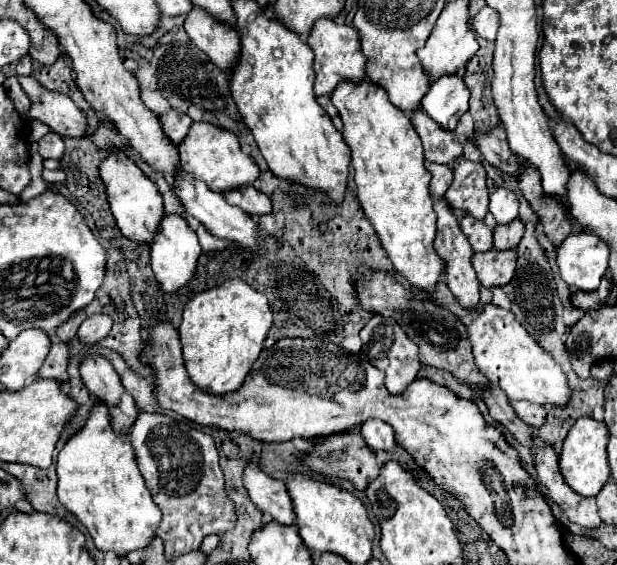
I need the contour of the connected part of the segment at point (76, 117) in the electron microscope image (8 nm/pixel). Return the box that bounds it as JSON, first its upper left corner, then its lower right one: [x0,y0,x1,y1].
[17,77,87,137]

